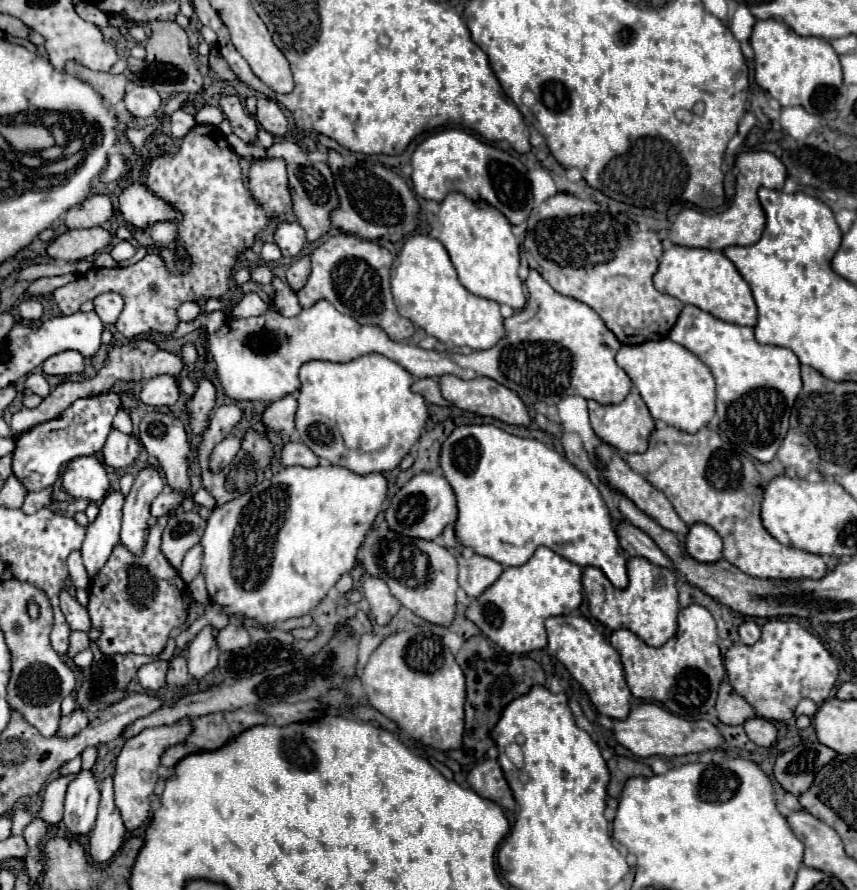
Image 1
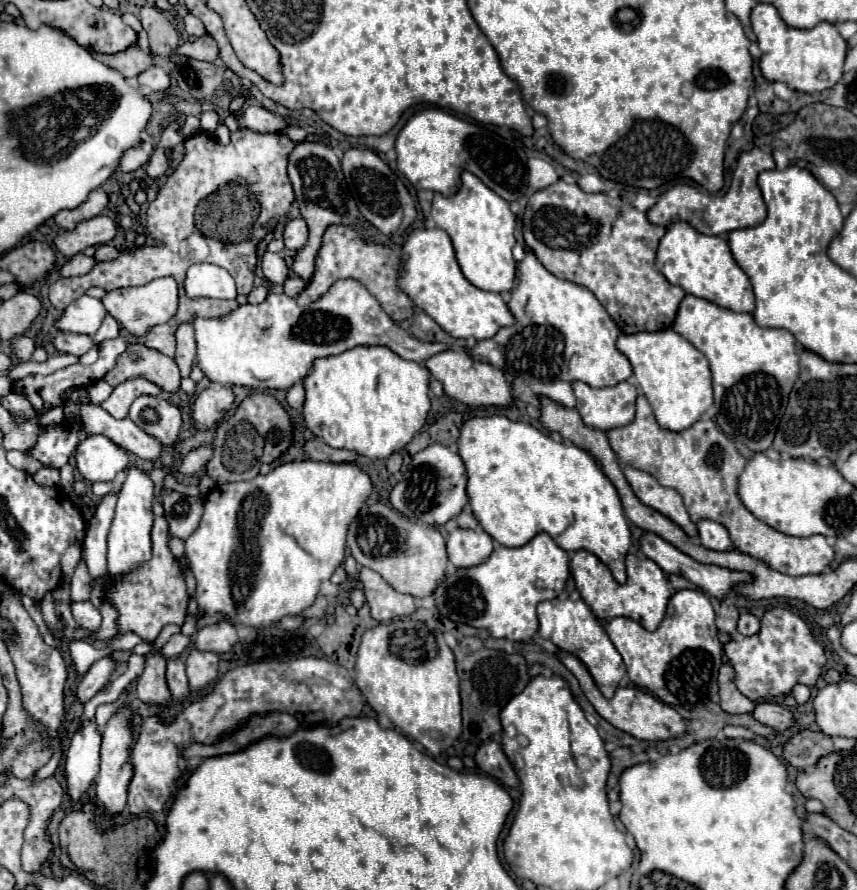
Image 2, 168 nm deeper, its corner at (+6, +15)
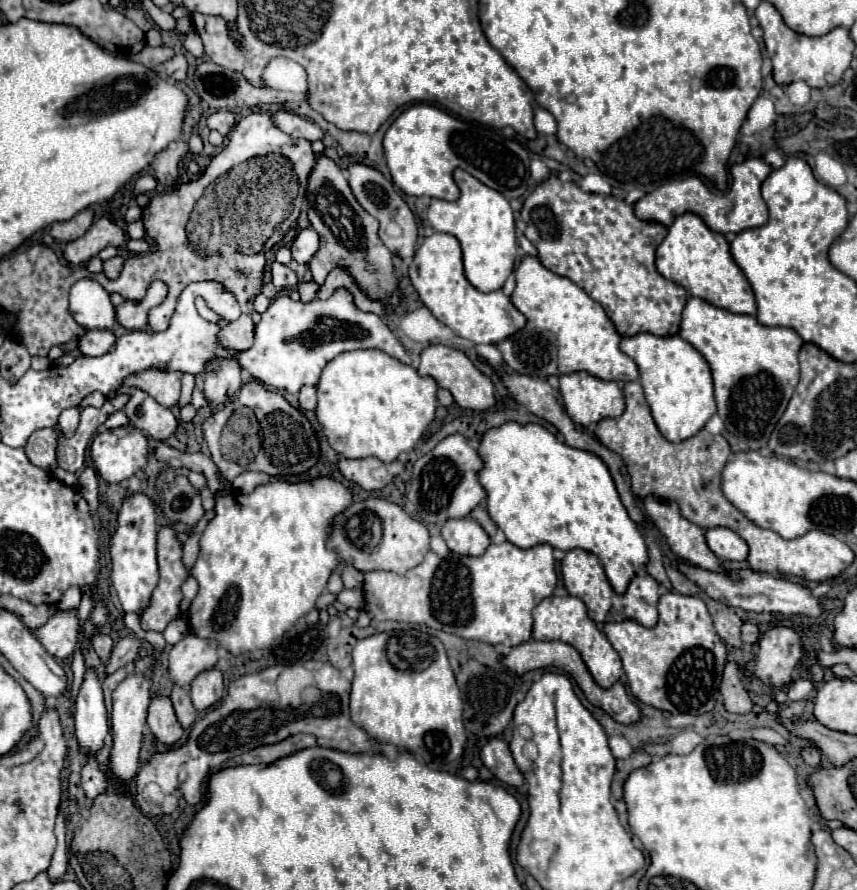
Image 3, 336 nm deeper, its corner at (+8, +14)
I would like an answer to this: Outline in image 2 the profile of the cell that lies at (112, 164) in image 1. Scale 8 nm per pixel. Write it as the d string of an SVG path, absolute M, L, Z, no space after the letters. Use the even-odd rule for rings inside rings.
M142 141L136 149L128 149L128 153L124 153L124 157L120 161L120 169L122 171L136 171L138 167L142 167L150 159L152 151L154 151L152 143Z

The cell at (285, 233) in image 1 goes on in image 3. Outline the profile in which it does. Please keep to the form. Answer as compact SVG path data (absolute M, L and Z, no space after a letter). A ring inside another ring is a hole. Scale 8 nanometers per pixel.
M304 228L298 232L298 236L294 238L290 250L292 250L292 258L298 264L308 264L310 258L314 256L314 252L318 250L318 234L314 232L314 228Z

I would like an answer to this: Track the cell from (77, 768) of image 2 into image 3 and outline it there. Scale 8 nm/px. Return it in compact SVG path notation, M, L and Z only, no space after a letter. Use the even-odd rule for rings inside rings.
M92 670L86 672L84 684L76 700L74 726L74 734L84 756L96 754L104 746L104 740L108 736L108 714L104 708L100 680Z

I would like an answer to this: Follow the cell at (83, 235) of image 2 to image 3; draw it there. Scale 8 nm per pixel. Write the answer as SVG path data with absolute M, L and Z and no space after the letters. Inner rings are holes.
M98 218L82 238L76 238L74 242L66 242L64 258L72 264L86 264L102 248L122 246L124 242L126 242L126 234L120 226L116 226L108 218Z

